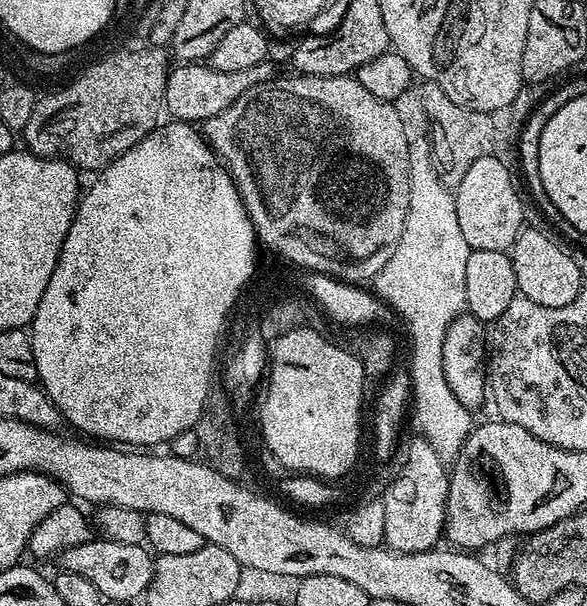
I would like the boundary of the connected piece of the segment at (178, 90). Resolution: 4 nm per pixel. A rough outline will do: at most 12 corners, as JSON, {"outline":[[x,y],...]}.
{"outline":[[202,61],[175,66],[165,110],[179,123],[205,124],[269,83],[267,61],[218,71]]}

